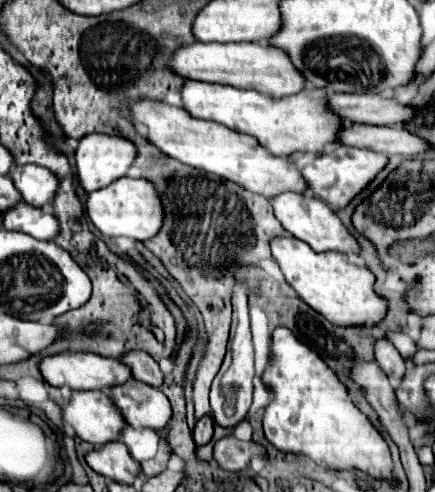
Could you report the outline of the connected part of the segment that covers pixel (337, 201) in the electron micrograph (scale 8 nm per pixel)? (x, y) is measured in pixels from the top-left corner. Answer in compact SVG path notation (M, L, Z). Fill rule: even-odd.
M336 146L334 152L318 156L312 164L302 168L302 176L308 184L308 190L324 200L330 206L344 208L388 162L388 156L376 154L370 150L360 150L360 148L350 148L350 146Z

